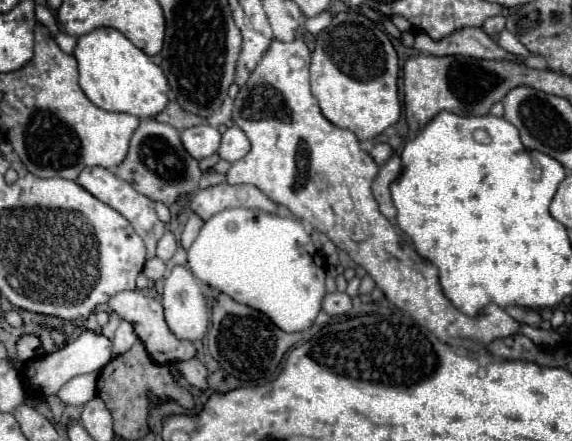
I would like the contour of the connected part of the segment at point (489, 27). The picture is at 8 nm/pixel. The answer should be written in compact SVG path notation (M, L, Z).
M493 16L493 18L487 18L485 24L483 24L483 30L489 34L489 36L497 36L501 30L505 28L505 16Z

